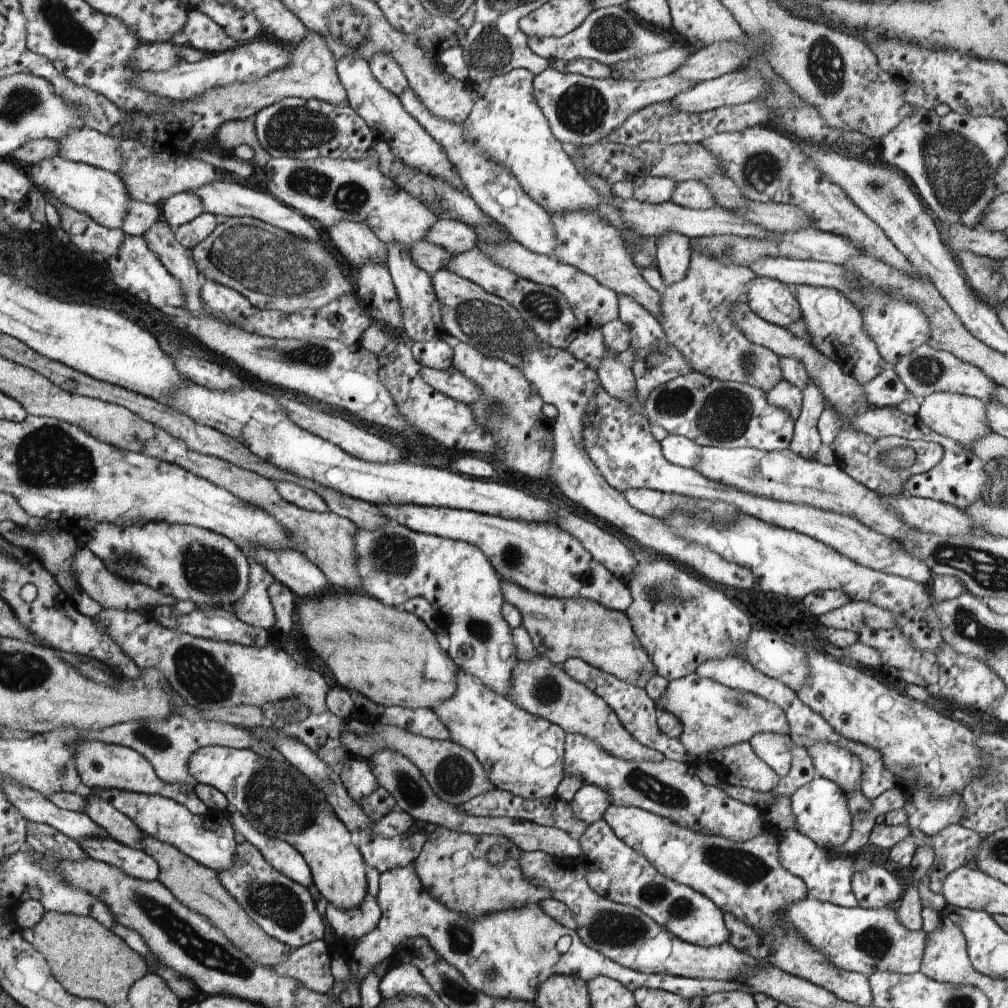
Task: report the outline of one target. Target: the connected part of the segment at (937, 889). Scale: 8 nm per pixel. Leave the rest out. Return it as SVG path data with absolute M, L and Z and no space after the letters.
M956 823L945 826L945 829L937 832L937 835L935 836L925 838L925 840L929 842L929 846L933 848L934 860L939 862L939 864L936 864L934 871L930 872L929 870L929 873L927 874L929 880L927 886L933 894L941 893L941 882L943 882L943 878L947 876L950 868L963 866L965 861L970 861L973 858L973 854L975 854L977 848L979 848L979 842L985 837L985 834L975 833L974 831L962 828Z

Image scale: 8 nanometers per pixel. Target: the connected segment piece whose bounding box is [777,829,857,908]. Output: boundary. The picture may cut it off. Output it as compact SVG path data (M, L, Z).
M794 829L779 831L781 835L777 846L777 857L782 868L793 876L797 876L806 887L806 895L815 900L846 908L857 907L857 900L853 897L850 886L850 872L847 859L824 859L821 848L818 848L807 836L801 835Z

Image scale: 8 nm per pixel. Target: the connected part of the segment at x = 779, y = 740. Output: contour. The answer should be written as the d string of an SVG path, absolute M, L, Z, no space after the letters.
M757 732L753 734L748 744L753 753L770 770L773 770L777 777L787 776L790 770L791 748L789 748L789 735L775 734L773 732Z

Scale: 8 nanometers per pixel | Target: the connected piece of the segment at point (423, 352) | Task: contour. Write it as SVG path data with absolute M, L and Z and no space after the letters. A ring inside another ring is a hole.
M441 337L431 341L410 343L413 359L421 367L448 370L452 366L451 341Z

